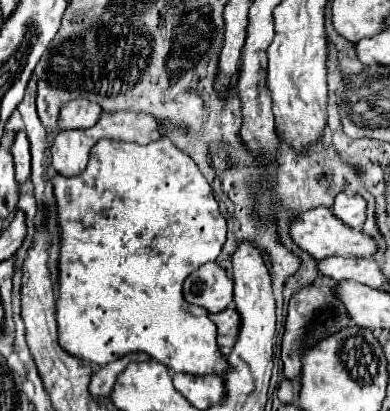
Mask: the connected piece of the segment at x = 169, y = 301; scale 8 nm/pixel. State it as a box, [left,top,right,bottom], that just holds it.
[52,137,230,375]

